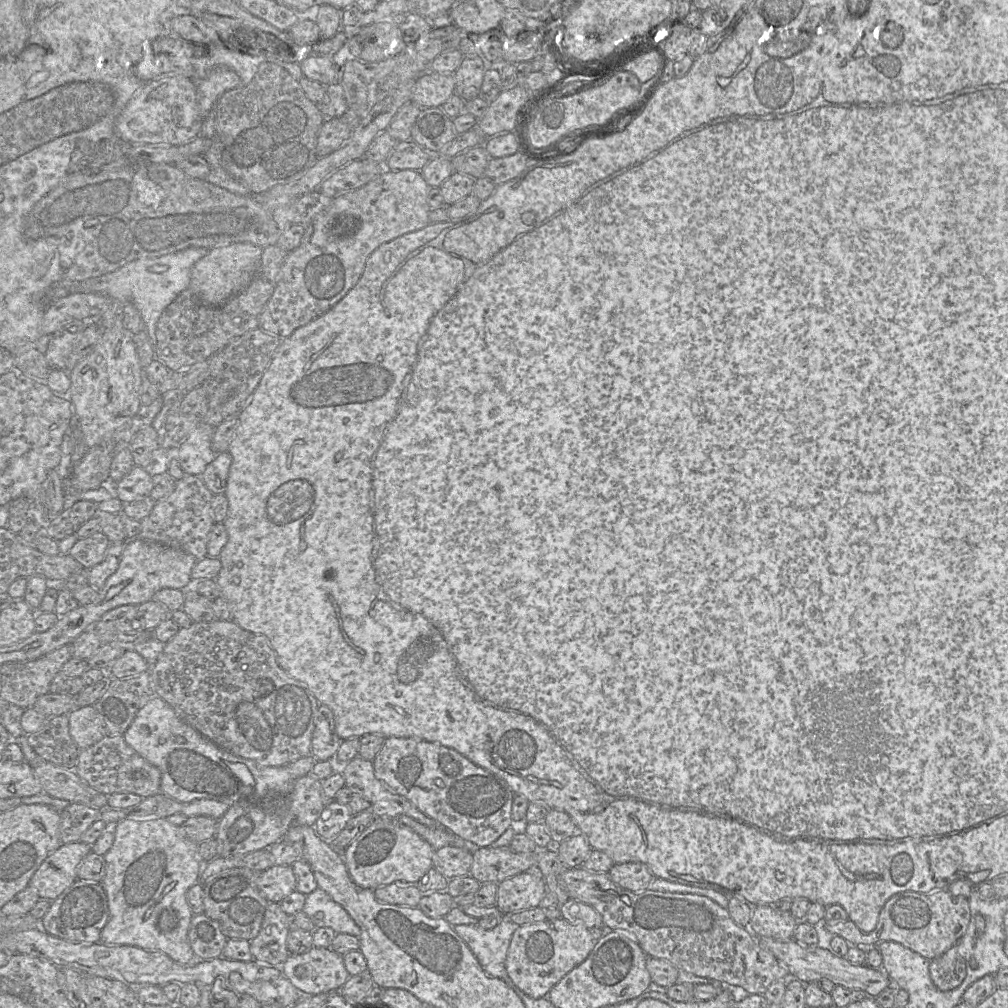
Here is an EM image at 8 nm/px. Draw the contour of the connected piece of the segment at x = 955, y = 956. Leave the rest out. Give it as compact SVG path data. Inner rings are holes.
M956 944L930 960L929 973L934 985L943 992L951 991L963 982L966 977L966 962L958 953Z

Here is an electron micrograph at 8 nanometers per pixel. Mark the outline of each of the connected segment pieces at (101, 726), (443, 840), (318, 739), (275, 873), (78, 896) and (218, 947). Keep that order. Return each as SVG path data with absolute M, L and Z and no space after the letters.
M93 705L75 708L69 714L70 735L80 750L107 736L107 726Z
M400 815L398 817L398 820L411 830L419 834L434 848L434 850L442 848L444 846L456 846L465 848L474 853L479 848L474 843L460 838L453 832L439 825L437 825L436 827L427 827L406 815Z
M319 704L312 733L311 755L317 761L335 757L343 739L336 731L333 711L324 704Z
M273 865L259 874L257 887L269 903L279 903L296 890L296 878L292 867Z
M77 879L61 895L59 895L40 920L39 926L55 937L77 942L97 943L101 932L109 919L108 900L101 882Z
M203 913L193 915L188 940L198 960L211 960L222 956L228 939L219 924Z

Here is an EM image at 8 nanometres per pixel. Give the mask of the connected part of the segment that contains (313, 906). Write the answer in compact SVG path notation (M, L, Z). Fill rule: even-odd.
M319 887L306 895L302 911L312 920L315 928L330 927L337 934L360 936L360 928L349 913Z

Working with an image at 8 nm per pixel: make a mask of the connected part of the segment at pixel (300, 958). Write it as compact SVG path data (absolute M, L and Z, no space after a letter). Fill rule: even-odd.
M314 946L306 953L290 954L281 971L306 995L339 992L350 976L342 955Z

